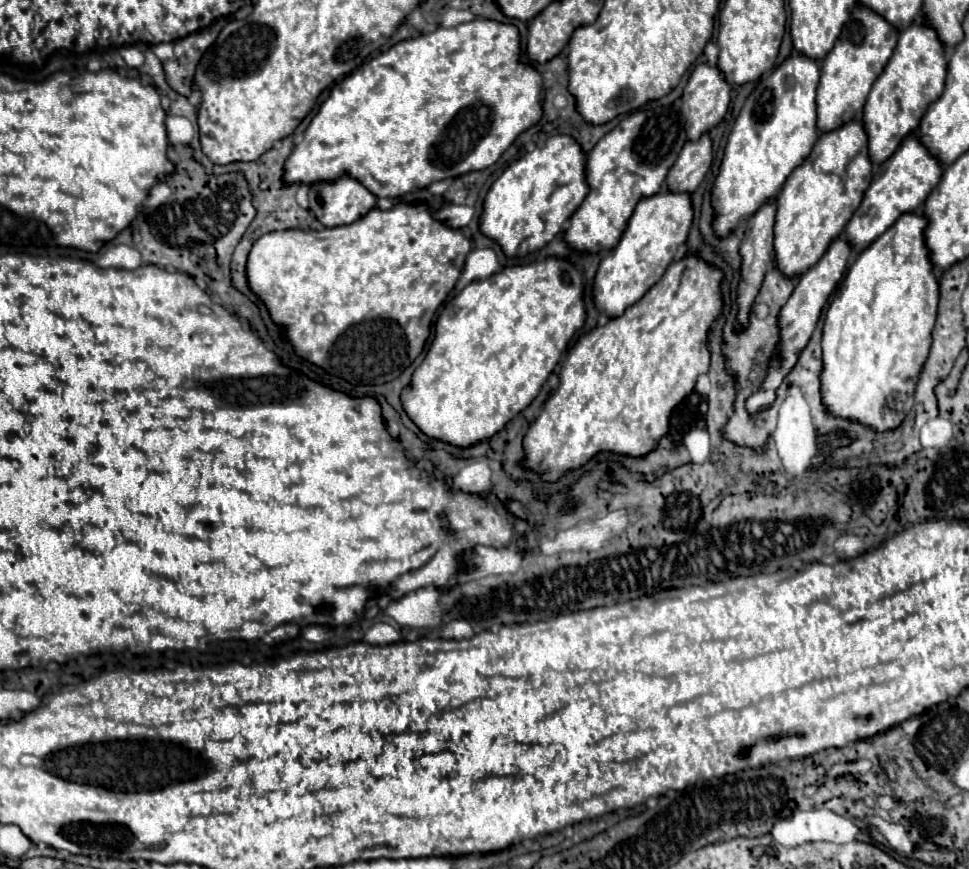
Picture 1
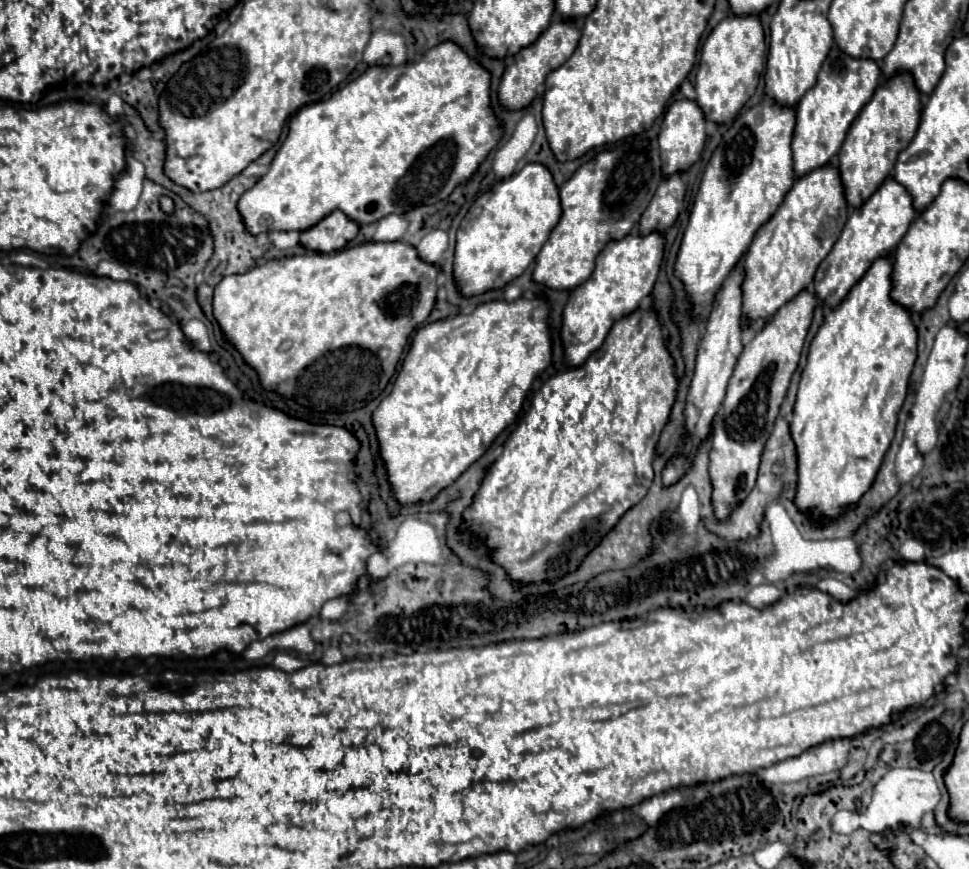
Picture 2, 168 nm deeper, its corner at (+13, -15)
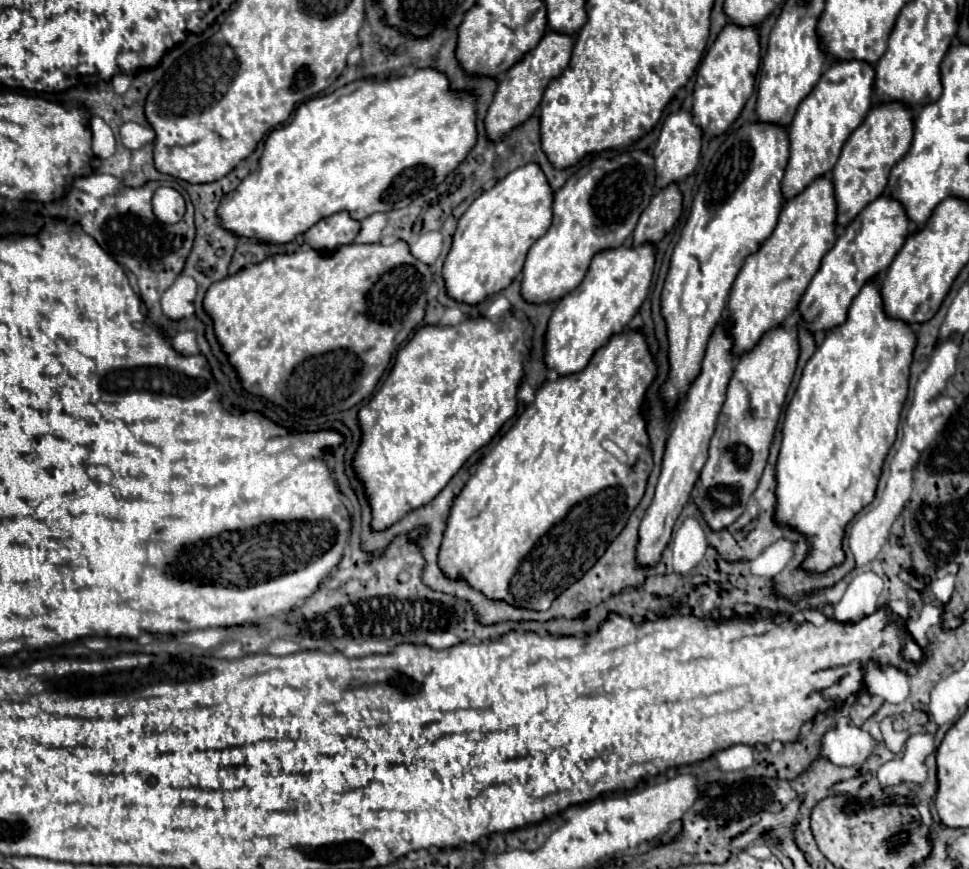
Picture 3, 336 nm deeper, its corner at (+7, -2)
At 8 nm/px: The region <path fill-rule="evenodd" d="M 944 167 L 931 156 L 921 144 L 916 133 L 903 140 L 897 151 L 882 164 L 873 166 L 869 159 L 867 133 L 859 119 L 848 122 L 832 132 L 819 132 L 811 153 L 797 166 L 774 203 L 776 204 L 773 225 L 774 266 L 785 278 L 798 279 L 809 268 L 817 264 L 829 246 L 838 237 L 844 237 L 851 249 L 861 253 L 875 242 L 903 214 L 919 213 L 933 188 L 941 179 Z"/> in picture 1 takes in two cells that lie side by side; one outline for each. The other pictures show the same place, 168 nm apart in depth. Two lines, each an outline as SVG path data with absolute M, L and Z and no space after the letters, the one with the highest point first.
M859 119L832 132L819 132L811 153L797 166L774 203L774 266L785 278L798 279L817 264L829 246L843 236L874 176L867 133Z
M916 133L903 140L897 151L882 164L873 166L874 176L859 208L846 224L843 237L851 249L861 253L875 242L903 214L919 213L933 188L941 179L944 167L921 144Z

